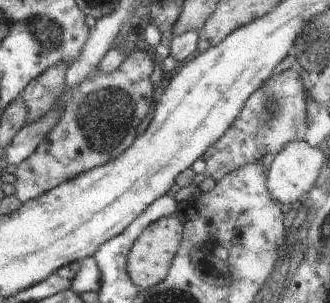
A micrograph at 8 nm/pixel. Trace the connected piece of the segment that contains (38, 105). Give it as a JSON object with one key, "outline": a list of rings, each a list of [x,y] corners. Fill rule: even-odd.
{"outline":[[[57,64],[42,72],[22,90],[19,97],[27,106],[27,123],[45,116],[66,88],[66,70],[69,64]]]}

